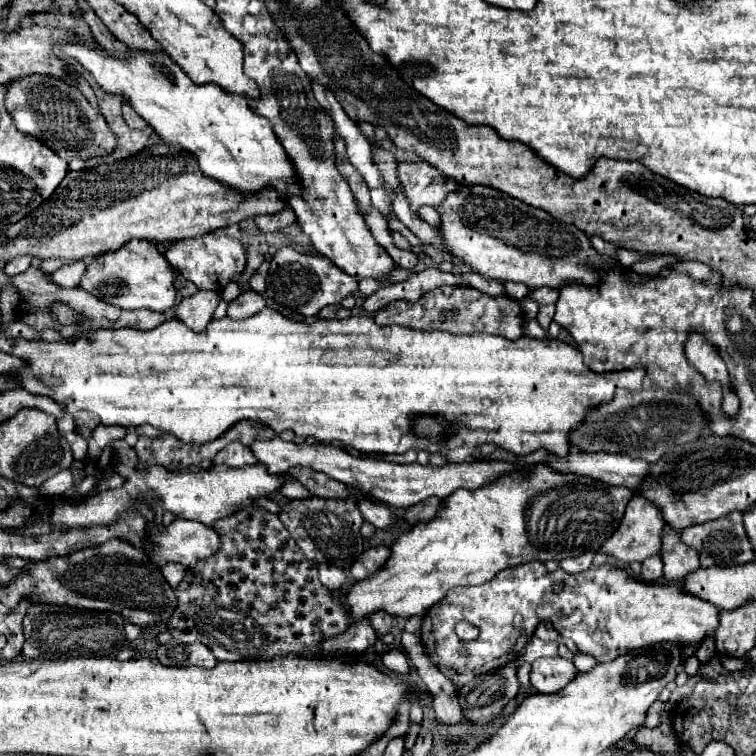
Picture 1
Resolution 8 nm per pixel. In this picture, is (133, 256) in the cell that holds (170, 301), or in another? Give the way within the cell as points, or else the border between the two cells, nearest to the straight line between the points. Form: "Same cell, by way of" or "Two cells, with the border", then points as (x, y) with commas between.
Same cell, by way of (149, 287)

